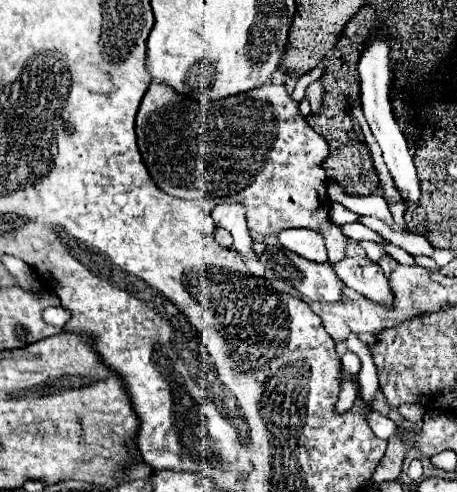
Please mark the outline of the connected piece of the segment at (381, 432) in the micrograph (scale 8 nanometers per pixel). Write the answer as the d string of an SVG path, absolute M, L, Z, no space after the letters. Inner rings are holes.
M376 411L370 413L368 423L375 435L384 440L388 440L397 431L397 426L393 421Z

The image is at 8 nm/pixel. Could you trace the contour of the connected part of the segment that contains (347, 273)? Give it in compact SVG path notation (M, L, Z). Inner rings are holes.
M344 257L342 261L334 263L334 271L344 281L346 287L356 289L362 297L368 301L388 309L394 301L390 279L384 275L384 271L370 259L360 257Z

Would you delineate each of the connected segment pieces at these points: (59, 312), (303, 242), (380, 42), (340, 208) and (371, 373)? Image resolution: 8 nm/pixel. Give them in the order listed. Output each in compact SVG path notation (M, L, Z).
M46 307L46 309L42 311L42 319L44 319L48 325L64 327L66 321L70 319L70 313L68 313L64 307Z
M284 229L278 233L278 243L280 247L310 259L314 263L324 263L328 261L328 253L324 247L324 239L320 233L310 231L310 229Z
M376 19L374 27L368 33L360 63L358 63L358 73L360 73L360 101L362 101L362 109L364 109L364 117L384 153L384 161L388 167L390 177L394 179L394 185L400 193L400 197L404 201L412 201L418 203L420 199L420 187L418 187L418 175L416 175L416 167L412 161L412 153L410 147L402 135L400 125L394 119L392 107L390 107L390 85L392 85L392 67L390 67L390 35L386 33L386 27L382 27L382 23Z
M332 203L330 208L330 220L337 225L358 222L359 215L351 212L340 203Z
M350 333L342 343L360 357L361 369L358 373L358 381L362 398L365 401L375 400L379 391L379 383L376 365L374 365L370 347L364 341L360 341L358 335L354 335L354 333Z

